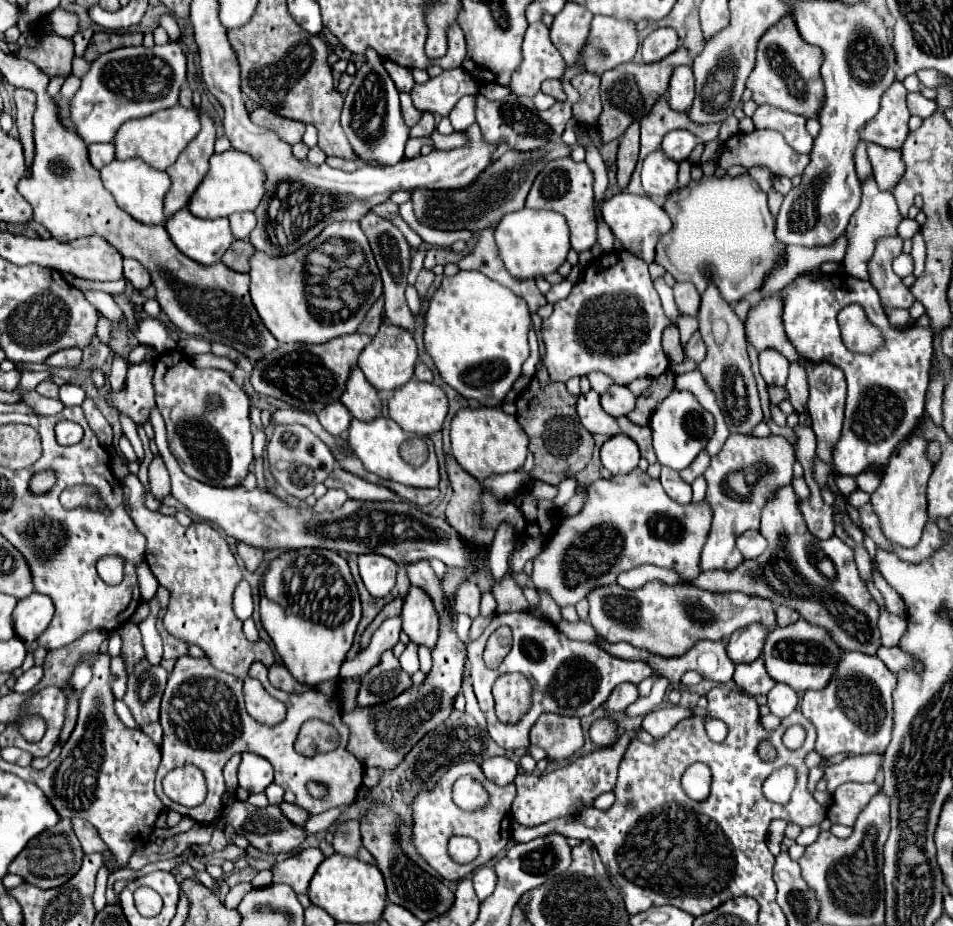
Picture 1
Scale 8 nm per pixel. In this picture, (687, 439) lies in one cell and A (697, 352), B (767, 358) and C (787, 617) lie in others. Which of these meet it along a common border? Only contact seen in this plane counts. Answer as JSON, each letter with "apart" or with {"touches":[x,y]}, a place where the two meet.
{"A":"apart","B":"apart","C":"apart"}

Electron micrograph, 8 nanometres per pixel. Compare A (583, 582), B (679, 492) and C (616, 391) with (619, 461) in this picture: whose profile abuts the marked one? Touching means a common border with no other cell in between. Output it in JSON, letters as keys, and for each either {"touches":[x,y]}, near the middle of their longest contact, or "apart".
{"A":{"touches":[625,472]},"B":"apart","C":"apart"}

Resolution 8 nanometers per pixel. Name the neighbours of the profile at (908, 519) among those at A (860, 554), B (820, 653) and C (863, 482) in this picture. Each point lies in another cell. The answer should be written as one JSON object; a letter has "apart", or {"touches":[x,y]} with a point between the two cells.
{"A":"apart","B":"apart","C":{"touches":[879,483]}}

